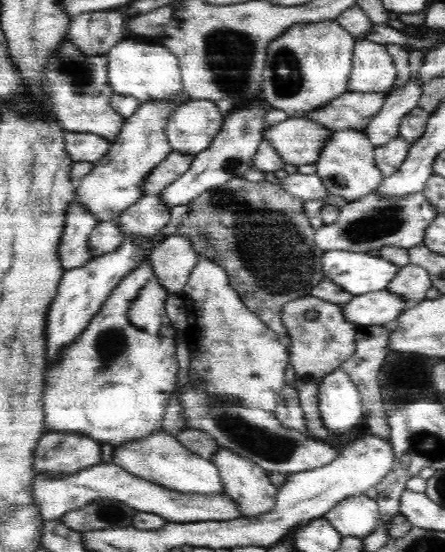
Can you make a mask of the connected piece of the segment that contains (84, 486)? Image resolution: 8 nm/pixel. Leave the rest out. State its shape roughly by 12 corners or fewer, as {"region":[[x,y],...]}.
{"region":[[114,462],[66,478],[35,474],[34,503],[60,520],[114,499],[168,522],[243,517],[225,495],[180,493]]}

